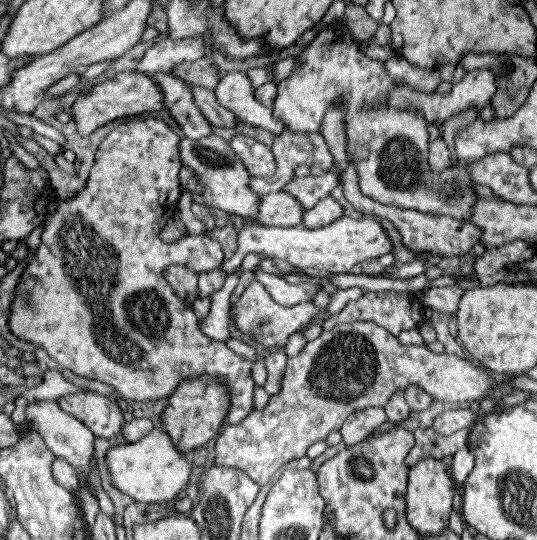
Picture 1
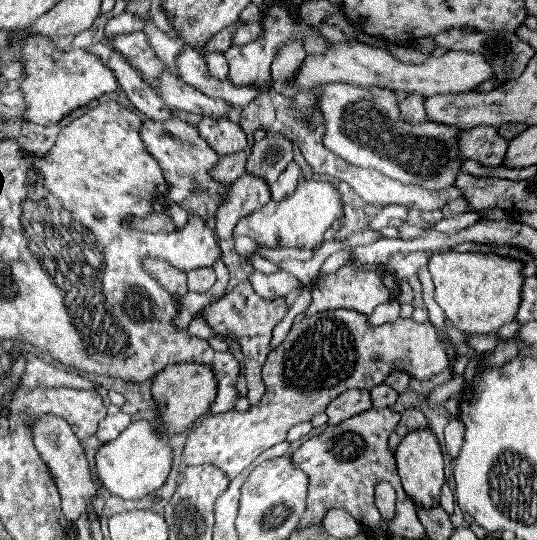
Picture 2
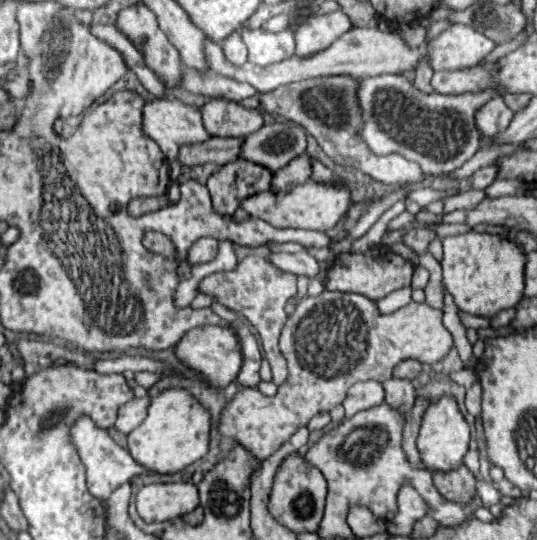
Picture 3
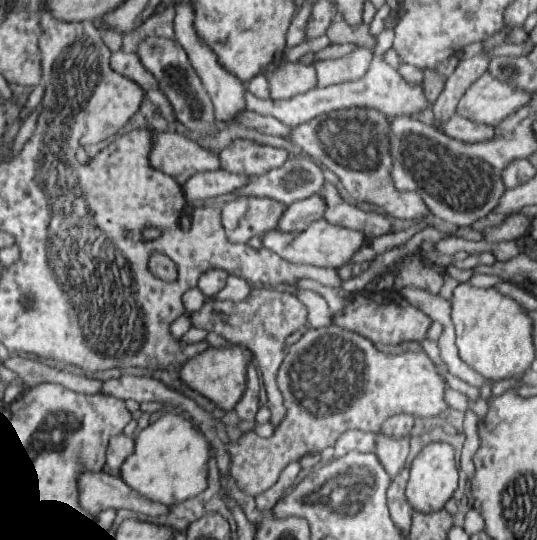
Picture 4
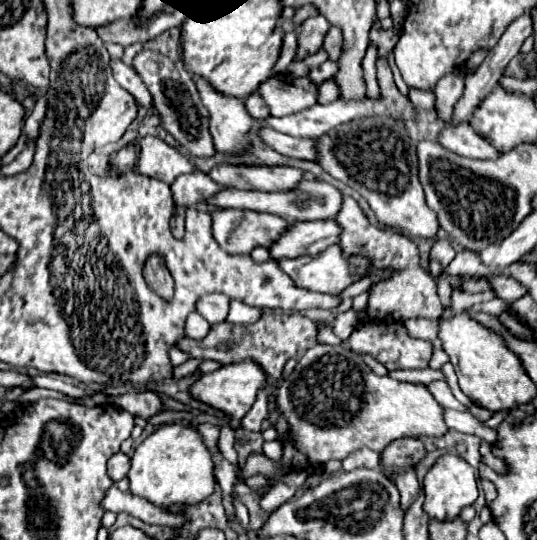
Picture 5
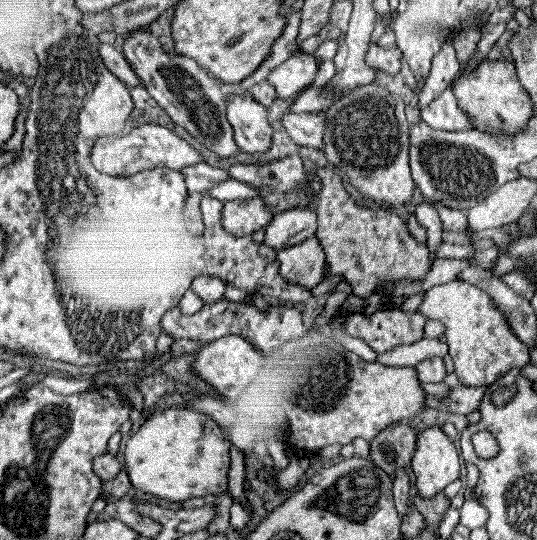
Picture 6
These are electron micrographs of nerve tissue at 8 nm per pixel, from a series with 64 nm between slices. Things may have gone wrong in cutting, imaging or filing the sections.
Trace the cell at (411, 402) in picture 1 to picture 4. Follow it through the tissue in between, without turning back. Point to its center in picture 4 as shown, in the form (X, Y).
(401, 426)

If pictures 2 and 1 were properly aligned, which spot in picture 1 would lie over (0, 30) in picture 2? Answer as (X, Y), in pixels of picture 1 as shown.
(39, 48)

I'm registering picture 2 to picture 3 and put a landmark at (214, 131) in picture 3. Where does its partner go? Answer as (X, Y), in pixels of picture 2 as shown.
(212, 153)

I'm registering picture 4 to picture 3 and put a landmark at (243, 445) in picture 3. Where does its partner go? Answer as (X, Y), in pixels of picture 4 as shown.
(231, 483)

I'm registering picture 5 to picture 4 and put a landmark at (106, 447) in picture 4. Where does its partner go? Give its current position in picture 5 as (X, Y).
(108, 456)

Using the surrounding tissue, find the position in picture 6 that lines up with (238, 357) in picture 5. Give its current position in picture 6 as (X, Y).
(226, 336)

